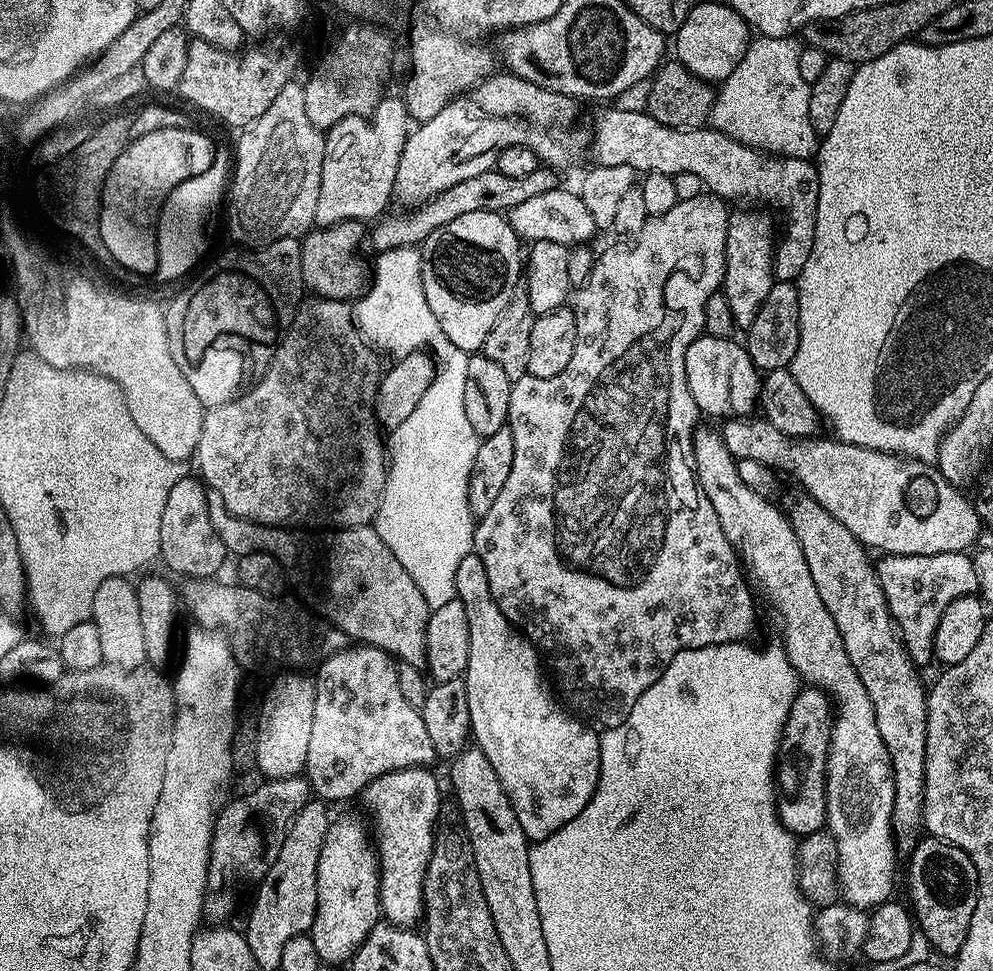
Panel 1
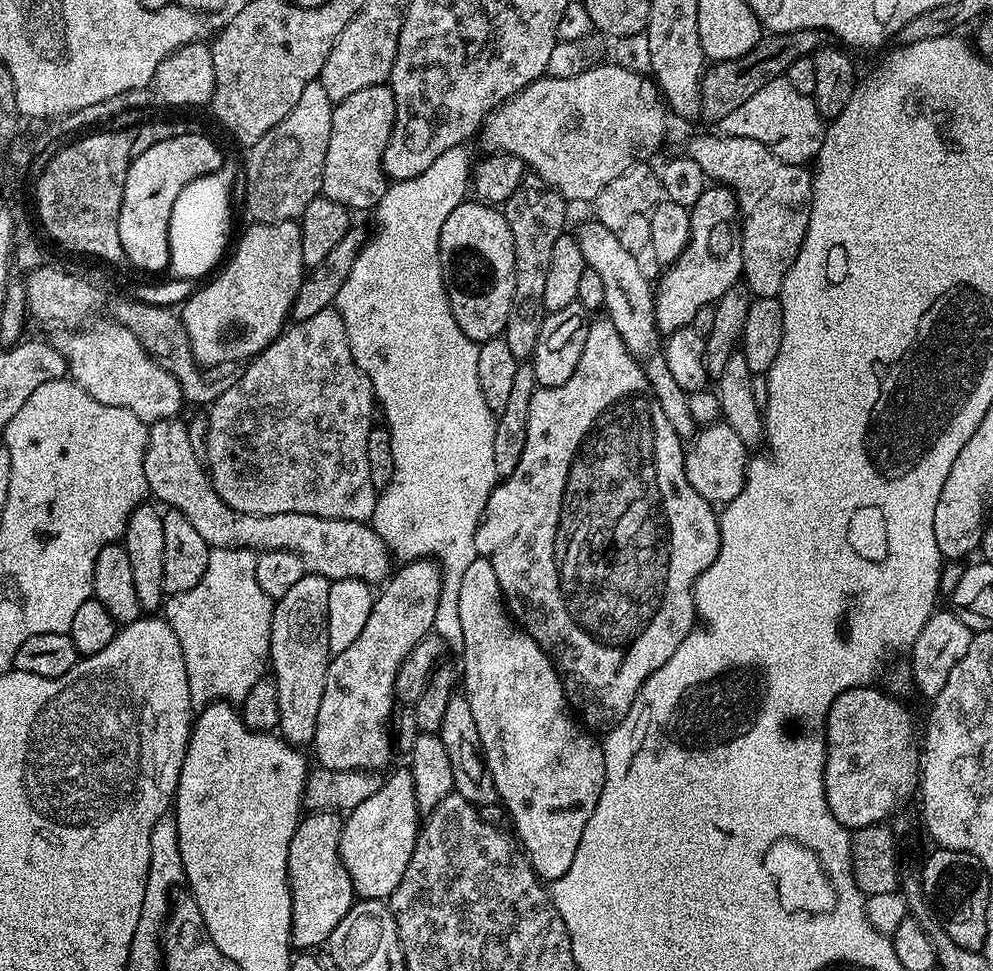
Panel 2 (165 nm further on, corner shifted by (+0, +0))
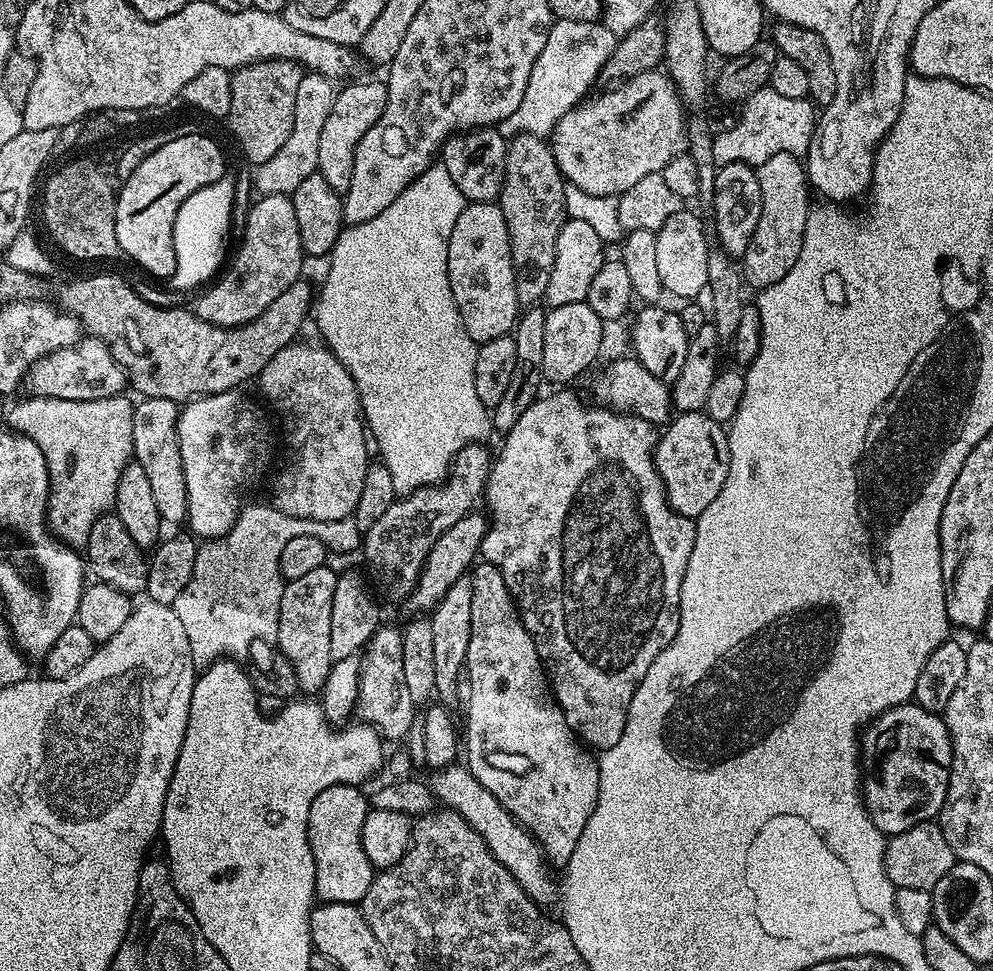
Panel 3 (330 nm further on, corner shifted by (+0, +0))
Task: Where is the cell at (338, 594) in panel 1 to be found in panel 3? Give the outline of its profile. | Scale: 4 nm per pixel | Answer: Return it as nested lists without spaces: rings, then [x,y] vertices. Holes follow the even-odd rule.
[[[144,396],[141,404],[132,410],[132,451],[135,463],[146,470],[146,479],[154,494],[154,503],[165,525],[185,523],[188,514],[186,474],[182,470],[182,454],[178,446],[176,423],[180,417],[181,405],[170,398]]]

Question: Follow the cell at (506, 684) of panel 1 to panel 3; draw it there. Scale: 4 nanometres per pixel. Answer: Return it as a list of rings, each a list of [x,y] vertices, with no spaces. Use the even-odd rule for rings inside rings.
[[[480,562],[471,569],[474,598],[470,613],[470,650],[466,671],[470,674],[468,704],[468,736],[466,732],[466,766],[502,802],[502,806],[530,835],[540,843],[545,857],[553,865],[567,865],[590,814],[598,802],[600,765],[597,757],[578,739],[566,722],[548,682],[540,655],[520,620],[506,578],[493,564]]]

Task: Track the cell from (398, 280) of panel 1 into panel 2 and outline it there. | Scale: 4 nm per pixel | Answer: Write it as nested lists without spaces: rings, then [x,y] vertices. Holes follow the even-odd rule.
[[[464,144],[454,146],[450,150],[446,150],[446,154],[442,154],[439,158],[434,158],[433,164],[426,170],[422,170],[422,174],[418,174],[414,178],[406,178],[405,180],[389,183],[386,194],[374,209],[376,224],[380,229],[377,230],[376,237],[373,240],[371,237],[364,247],[360,249],[354,266],[350,266],[350,274],[346,278],[346,282],[342,282],[342,290],[338,290],[334,305],[346,326],[346,338],[350,342],[350,354],[354,354],[354,362],[364,371],[366,378],[370,378],[372,389],[376,391],[376,399],[382,412],[384,408],[384,416],[388,419],[386,427],[392,439],[392,449],[394,450],[394,478],[390,478],[390,486],[382,489],[376,497],[376,505],[374,506],[370,527],[376,531],[378,538],[382,538],[382,542],[388,547],[389,553],[397,561],[407,562],[409,560],[427,560],[431,558],[439,564],[440,574],[444,577],[444,581],[442,582],[442,594],[438,598],[438,610],[434,614],[432,632],[439,636],[449,649],[456,648],[456,650],[463,649],[464,647],[462,618],[458,615],[458,590],[462,590],[462,574],[466,574],[466,569],[470,566],[470,562],[474,562],[478,558],[476,555],[476,531],[480,525],[480,519],[484,513],[486,502],[490,498],[492,489],[498,483],[498,477],[494,470],[496,416],[490,410],[490,406],[486,406],[486,398],[482,398],[482,386],[478,386],[478,350],[480,349],[480,344],[469,338],[462,330],[462,326],[458,326],[458,322],[450,310],[448,292],[444,288],[444,279],[440,269],[440,235],[442,234],[442,225],[445,224],[446,218],[450,218],[450,214],[459,204],[465,203],[467,196],[464,195],[469,195],[470,192],[470,165],[473,163],[474,156],[471,156],[466,149],[467,147]],[[404,324],[418,324],[418,328],[416,328],[418,332],[414,332],[416,340],[412,340],[412,338],[410,338],[410,342],[406,340],[406,334],[402,332]],[[424,324],[446,324],[448,330],[446,330],[446,338],[442,338],[442,340],[446,340],[448,352],[398,352],[398,350],[402,350],[402,346],[404,346],[404,350],[406,350],[406,346],[410,346],[410,350],[414,350],[414,346],[426,344],[426,338],[420,338],[420,336],[426,336],[426,334],[420,332]]]

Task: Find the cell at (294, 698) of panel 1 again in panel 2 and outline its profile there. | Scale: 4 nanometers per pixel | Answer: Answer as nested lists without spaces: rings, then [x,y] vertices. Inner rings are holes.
[[[308,572],[280,600],[275,601],[272,610],[272,629],[270,630],[270,672],[278,686],[279,735],[287,744],[293,746],[311,745],[318,730],[318,710],[322,706],[322,690],[326,686],[326,670],[330,653],[328,650],[328,611],[326,602],[330,598],[332,581],[317,572]]]

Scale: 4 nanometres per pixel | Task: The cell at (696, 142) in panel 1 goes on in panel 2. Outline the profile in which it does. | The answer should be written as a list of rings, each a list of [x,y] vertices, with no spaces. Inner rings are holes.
[[[716,134],[716,136],[696,136],[689,142],[686,155],[702,166],[709,181],[728,188],[736,196],[740,208],[740,237],[742,238],[742,280],[753,297],[779,297],[782,282],[802,250],[812,209],[812,172],[805,165],[790,165],[778,159],[771,150],[754,141]]]

